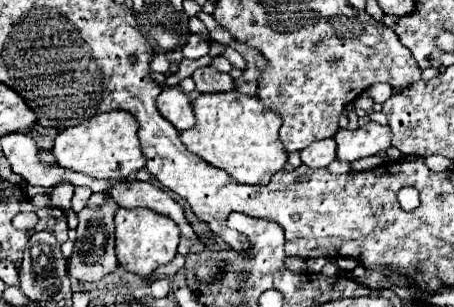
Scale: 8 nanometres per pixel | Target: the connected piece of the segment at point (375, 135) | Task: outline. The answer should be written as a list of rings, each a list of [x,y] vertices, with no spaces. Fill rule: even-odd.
[[[368,123],[356,131],[340,129],[334,135],[338,143],[338,159],[340,161],[356,161],[368,155],[378,155],[384,153],[390,147],[392,141],[392,131],[388,125],[378,125],[378,123]]]

